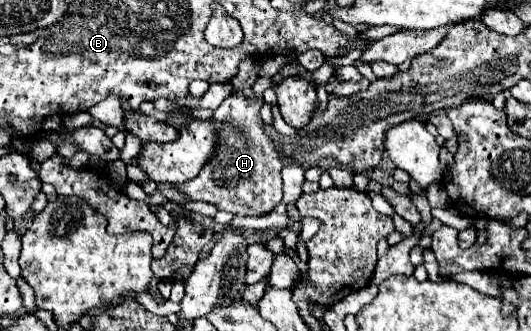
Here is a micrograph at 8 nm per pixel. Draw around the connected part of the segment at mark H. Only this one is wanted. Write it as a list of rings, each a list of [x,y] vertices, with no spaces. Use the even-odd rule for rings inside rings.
[[[246,89],[226,97],[214,111],[216,121],[226,121],[240,127],[240,137],[228,133],[226,139],[220,139],[220,153],[214,157],[214,161],[208,161],[196,179],[178,185],[188,199],[212,203],[220,211],[230,211],[234,215],[242,215],[242,201],[254,215],[266,215],[282,201],[280,171],[284,161],[280,161],[282,157],[276,149],[276,143],[264,131],[264,123],[260,119],[262,103],[262,95],[254,95],[252,89]]]

